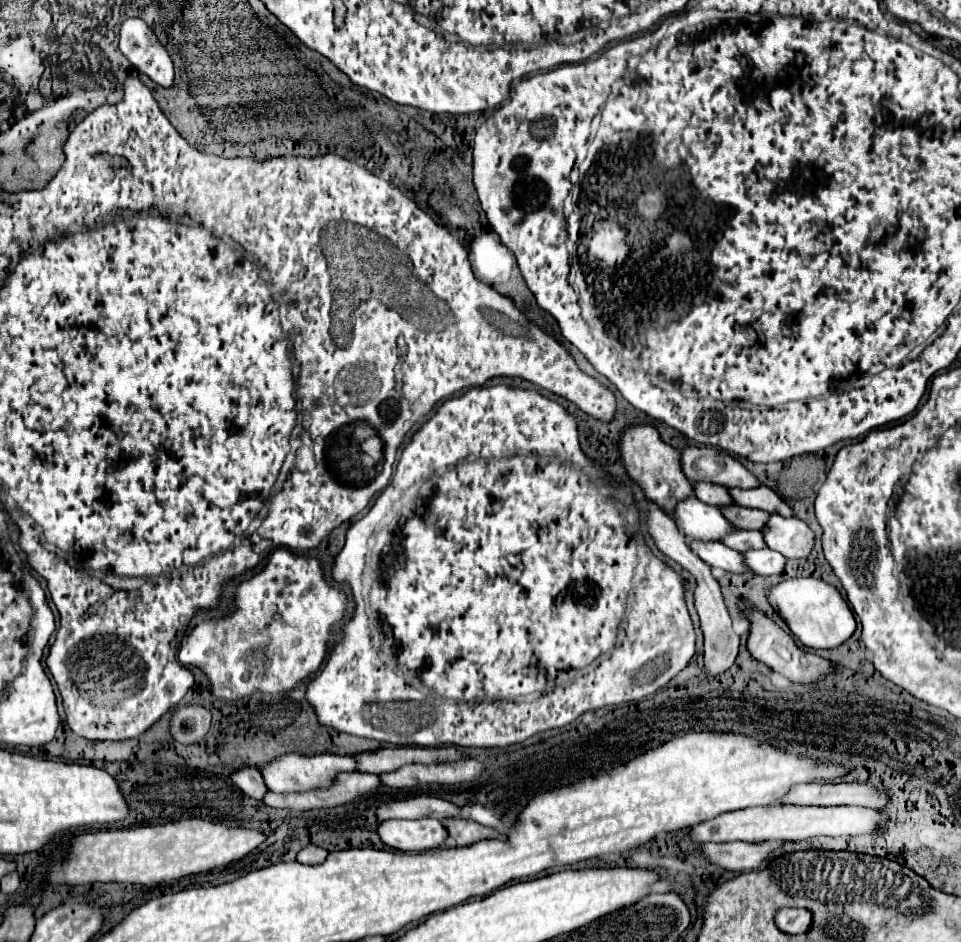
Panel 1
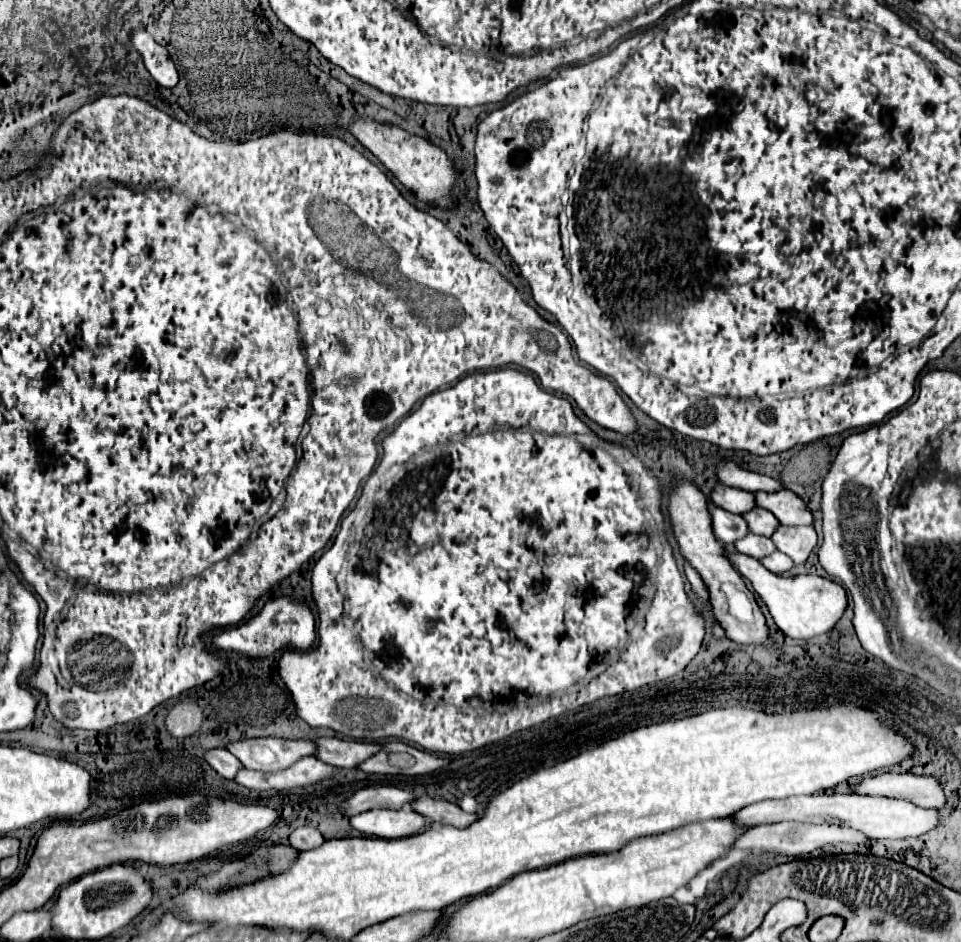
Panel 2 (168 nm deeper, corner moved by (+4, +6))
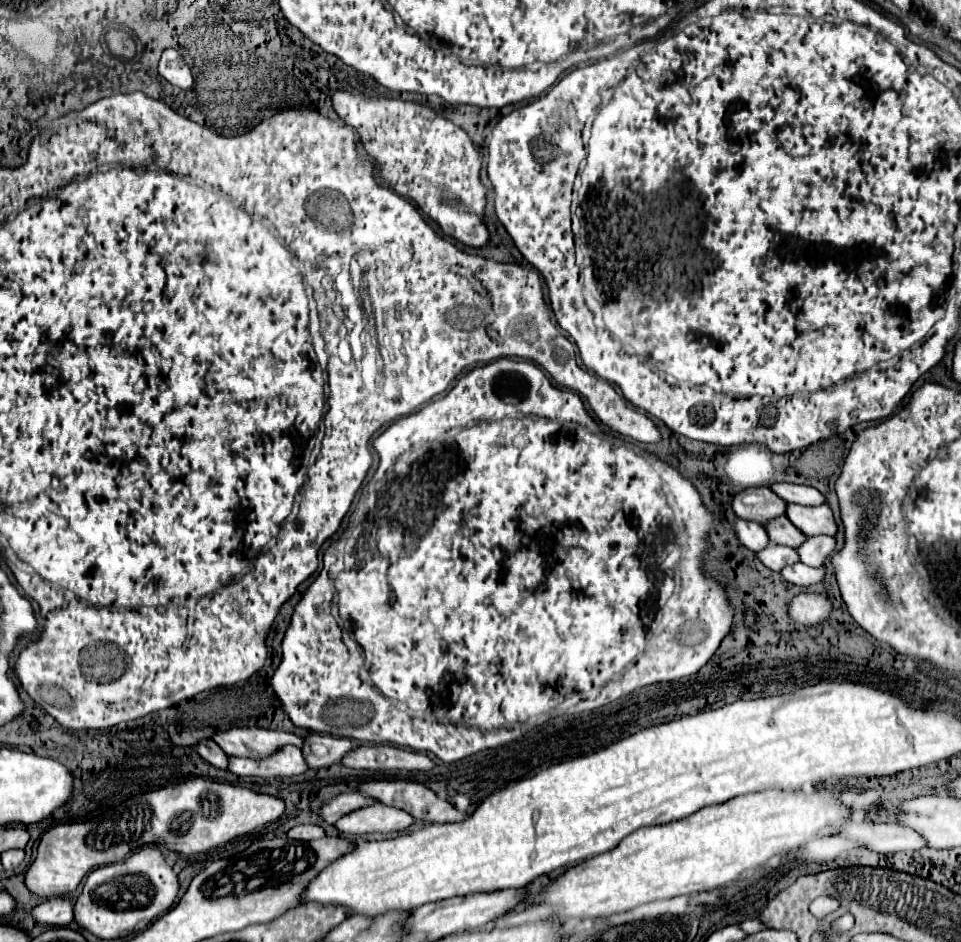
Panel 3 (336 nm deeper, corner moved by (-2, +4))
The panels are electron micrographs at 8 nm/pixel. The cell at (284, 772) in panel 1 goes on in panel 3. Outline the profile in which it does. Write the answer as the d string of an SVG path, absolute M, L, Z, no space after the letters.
M242 727L230 729L224 733L216 733L212 737L228 755L234 757L248 757L248 759L266 759L280 751L280 747L294 745L302 747L302 739L294 733L286 731L272 731L272 729L258 729L258 727Z

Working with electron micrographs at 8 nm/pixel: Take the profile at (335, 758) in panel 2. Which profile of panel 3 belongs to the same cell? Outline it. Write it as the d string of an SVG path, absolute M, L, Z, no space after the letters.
M308 735L304 739L304 759L312 769L330 767L344 759L354 749L354 743L344 737L332 737L332 735Z

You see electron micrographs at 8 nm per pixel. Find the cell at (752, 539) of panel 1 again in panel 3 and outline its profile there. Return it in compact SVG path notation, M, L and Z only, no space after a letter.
M768 545L764 547L764 551L758 551L756 557L772 571L780 571L786 565L792 565L798 561L798 555L792 547L784 547L784 545Z

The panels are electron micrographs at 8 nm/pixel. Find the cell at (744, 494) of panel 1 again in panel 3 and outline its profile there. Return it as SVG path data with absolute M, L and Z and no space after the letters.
M788 503L786 517L804 535L834 535L836 533L836 523L828 505L806 507L806 505Z

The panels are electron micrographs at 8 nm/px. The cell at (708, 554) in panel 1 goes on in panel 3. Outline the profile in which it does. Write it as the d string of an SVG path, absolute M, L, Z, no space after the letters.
M798 593L788 601L788 617L802 627L816 627L828 621L832 601L824 593Z

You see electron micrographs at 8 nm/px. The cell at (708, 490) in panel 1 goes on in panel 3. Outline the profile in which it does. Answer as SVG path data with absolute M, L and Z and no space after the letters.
M748 487L734 495L732 509L736 517L764 525L768 519L784 515L786 503L776 497L768 487Z

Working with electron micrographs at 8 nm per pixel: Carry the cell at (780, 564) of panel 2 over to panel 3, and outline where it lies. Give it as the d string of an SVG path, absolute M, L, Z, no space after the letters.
M794 563L794 565L788 565L784 567L782 571L782 577L794 585L802 585L802 587L808 587L808 585L814 585L818 581L822 581L824 577L824 569L814 569L814 567L808 567L804 563Z

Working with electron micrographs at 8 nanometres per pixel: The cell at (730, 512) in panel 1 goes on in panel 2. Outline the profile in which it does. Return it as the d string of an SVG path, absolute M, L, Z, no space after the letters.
M754 507L750 513L744 513L744 519L748 521L750 533L772 537L772 533L778 529L778 519L762 507Z

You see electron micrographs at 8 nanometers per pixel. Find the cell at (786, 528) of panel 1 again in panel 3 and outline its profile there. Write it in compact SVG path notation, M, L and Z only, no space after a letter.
M816 535L816 537L808 537L798 549L798 557L804 565L810 565L810 567L820 567L824 563L824 559L834 551L834 537L828 537L828 535Z

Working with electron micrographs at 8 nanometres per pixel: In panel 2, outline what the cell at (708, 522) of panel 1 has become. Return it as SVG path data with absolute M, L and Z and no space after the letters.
M712 507L710 515L712 515L714 535L722 545L728 547L734 541L748 535L748 525L746 525L742 515L732 515L732 513L728 513L724 509L718 509L718 507Z

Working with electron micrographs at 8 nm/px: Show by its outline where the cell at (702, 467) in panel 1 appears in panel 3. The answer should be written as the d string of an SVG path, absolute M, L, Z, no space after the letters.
M774 483L770 485L770 489L786 503L800 503L800 505L822 505L824 503L824 495L814 487L794 485L794 483Z

